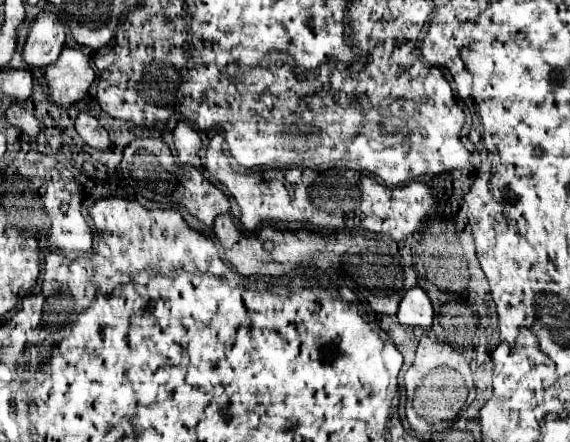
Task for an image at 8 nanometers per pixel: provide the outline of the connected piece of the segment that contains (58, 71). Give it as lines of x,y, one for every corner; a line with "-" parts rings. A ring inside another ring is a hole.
65,47
59,63
45,71
47,97
59,107
69,109
87,95
93,79
95,71
89,65
89,57
77,47

